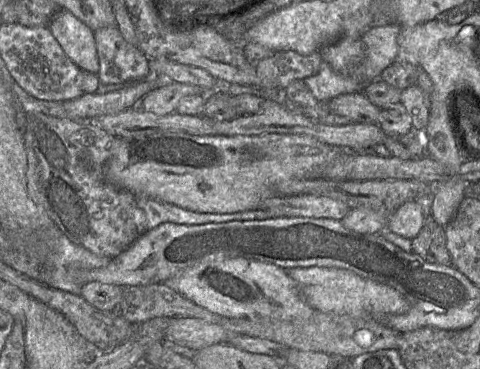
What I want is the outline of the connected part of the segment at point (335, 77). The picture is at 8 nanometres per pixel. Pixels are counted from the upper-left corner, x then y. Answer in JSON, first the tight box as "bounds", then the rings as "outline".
{"bounds":[304,24,401,102],"outline":[[[386,24],[369,29],[362,36],[365,44],[365,57],[359,65],[348,73],[339,73],[334,71],[328,63],[322,61],[318,73],[305,78],[304,83],[319,102],[328,102],[341,94],[363,92],[372,81],[380,79],[380,75],[385,68],[396,61],[399,53],[397,38],[401,29],[400,24]]]}

